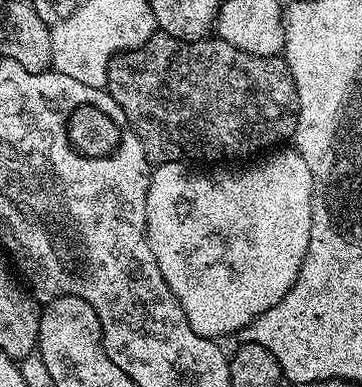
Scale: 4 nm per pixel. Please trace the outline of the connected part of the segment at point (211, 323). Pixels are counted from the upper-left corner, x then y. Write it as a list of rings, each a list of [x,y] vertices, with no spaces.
[[[281,148],[265,157],[257,160],[262,160],[262,162],[257,162],[254,166],[247,167],[246,170],[233,170],[230,174],[217,174],[214,178],[208,178],[205,174],[196,174],[193,171],[196,169],[190,168],[183,162],[163,162],[152,171],[149,180],[149,191],[147,192],[147,204],[145,205],[145,231],[147,232],[147,240],[151,244],[151,252],[155,256],[155,264],[159,264],[159,272],[163,272],[163,280],[167,280],[167,288],[171,288],[171,292],[179,300],[179,304],[183,308],[183,312],[187,316],[191,328],[195,328],[195,332],[199,332],[199,336],[203,336],[204,338],[222,340],[221,338],[227,337],[228,334],[236,335],[244,326],[249,326],[251,320],[255,320],[260,314],[267,312],[267,308],[275,308],[275,304],[279,304],[279,300],[283,300],[283,296],[287,296],[287,292],[295,284],[299,268],[303,264],[303,256],[307,252],[307,244],[311,236],[311,204],[313,203],[313,177],[311,176],[311,168],[307,168],[307,160],[303,160],[303,156],[295,148]]]

